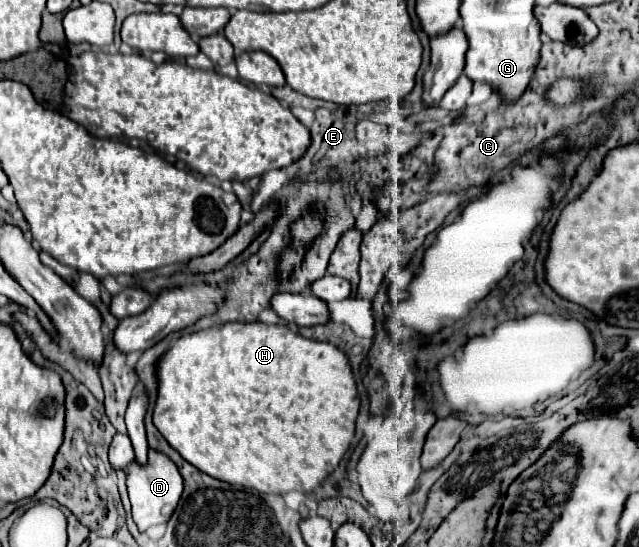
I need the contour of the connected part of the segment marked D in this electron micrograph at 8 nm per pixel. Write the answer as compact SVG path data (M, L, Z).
M149 449L149 461L145 465L139 465L139 461L131 463L127 473L127 491L133 507L133 521L137 523L139 531L145 531L153 525L169 521L183 493L183 477L177 465L165 453Z

